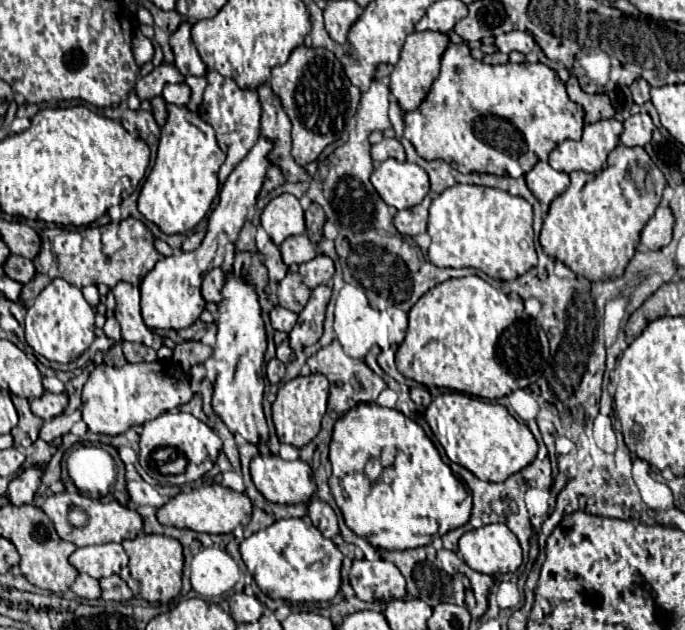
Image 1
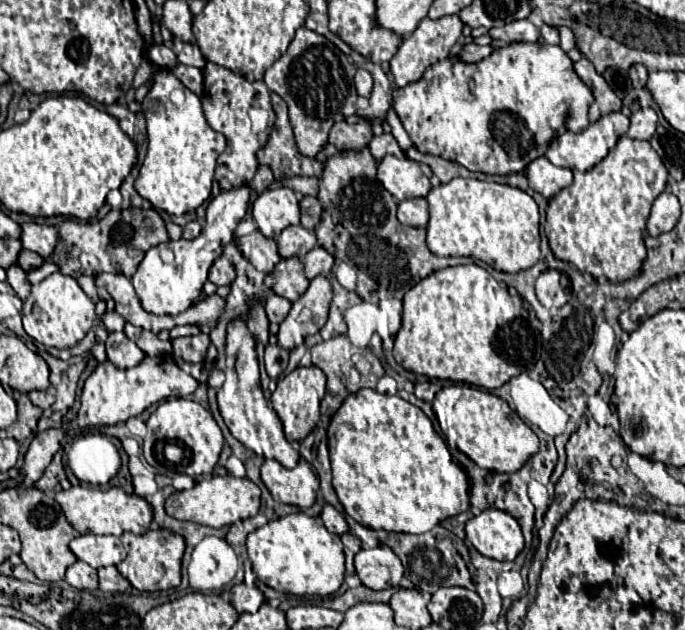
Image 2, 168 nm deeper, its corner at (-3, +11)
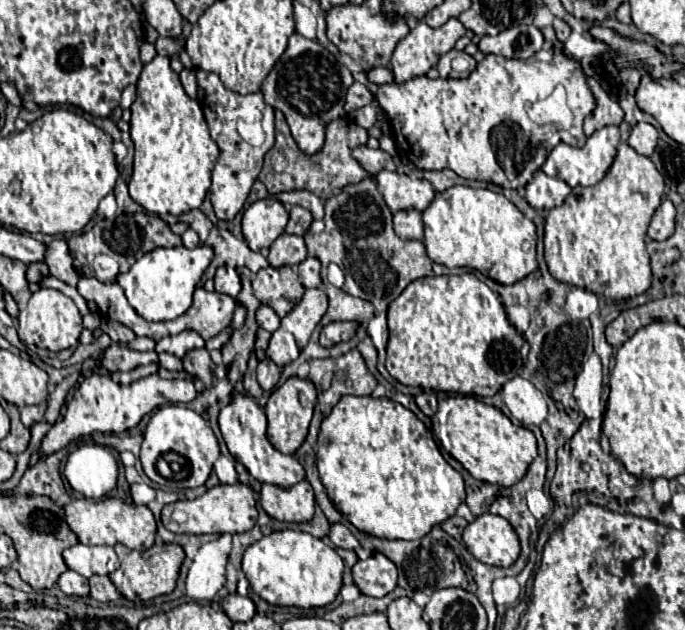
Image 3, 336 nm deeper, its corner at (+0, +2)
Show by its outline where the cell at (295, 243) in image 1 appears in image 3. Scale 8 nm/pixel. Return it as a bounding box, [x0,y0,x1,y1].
[268,234,306,268]

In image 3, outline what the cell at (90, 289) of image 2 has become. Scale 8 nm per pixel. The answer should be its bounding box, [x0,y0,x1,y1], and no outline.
[46,238,78,286]

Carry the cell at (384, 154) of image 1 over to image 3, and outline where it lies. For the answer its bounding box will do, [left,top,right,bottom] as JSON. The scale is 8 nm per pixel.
[352,146,396,176]

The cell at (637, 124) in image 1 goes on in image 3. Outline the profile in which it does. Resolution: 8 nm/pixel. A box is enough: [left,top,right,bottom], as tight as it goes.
[628,122,658,156]

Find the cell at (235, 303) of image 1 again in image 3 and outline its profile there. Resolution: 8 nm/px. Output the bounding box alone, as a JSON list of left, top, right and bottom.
[218,394,304,490]

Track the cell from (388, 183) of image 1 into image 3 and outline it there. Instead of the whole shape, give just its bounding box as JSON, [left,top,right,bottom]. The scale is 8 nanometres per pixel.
[376,170,434,212]

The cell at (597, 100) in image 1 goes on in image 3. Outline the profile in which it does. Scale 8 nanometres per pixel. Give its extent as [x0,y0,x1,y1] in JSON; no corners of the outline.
[583,78,624,137]

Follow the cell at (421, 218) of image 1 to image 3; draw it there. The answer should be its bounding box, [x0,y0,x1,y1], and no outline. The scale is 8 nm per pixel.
[394,210,424,240]

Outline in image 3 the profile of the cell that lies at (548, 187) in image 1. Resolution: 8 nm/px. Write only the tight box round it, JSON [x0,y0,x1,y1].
[524,170,572,210]

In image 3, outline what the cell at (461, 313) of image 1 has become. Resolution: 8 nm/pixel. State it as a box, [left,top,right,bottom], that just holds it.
[385,275,524,397]

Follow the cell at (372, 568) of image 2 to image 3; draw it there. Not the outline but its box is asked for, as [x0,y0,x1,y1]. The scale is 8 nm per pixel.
[352,554,396,598]

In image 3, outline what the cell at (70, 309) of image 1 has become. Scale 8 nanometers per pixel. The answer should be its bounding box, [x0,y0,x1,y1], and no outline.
[18,288,82,352]

